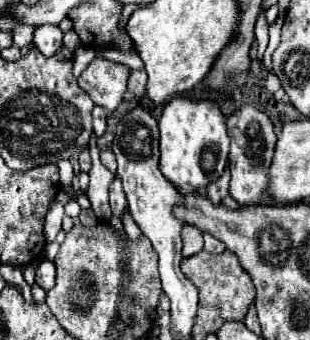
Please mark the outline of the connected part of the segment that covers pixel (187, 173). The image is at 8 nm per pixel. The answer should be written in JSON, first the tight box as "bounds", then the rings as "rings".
{"bounds":[160,96,230,190],"rings":[[[174,96],[164,104],[160,116],[160,170],[162,174],[182,190],[206,190],[210,182],[222,176],[228,164],[230,134],[226,128],[226,116],[220,104],[214,100],[192,100]]]}

